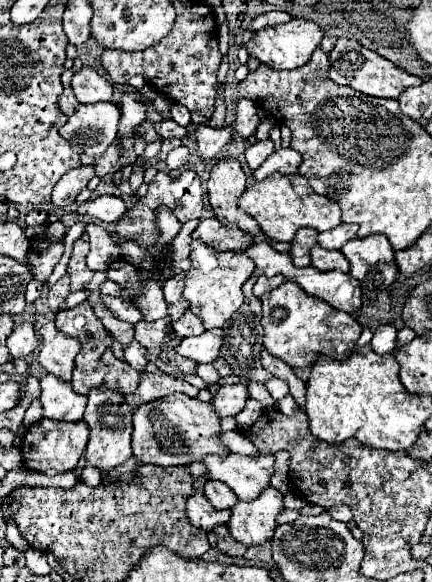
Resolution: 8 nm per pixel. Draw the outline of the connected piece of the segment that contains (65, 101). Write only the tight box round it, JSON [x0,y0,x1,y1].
[59,69,79,117]

